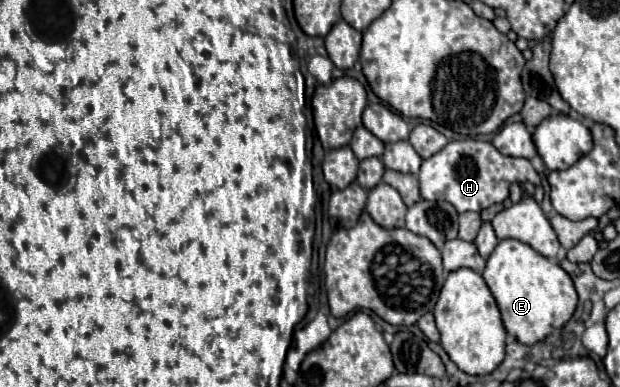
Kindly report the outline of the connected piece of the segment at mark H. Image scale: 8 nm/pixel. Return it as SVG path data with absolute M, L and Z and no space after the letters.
M467 138L467 140L455 140L455 142L449 142L443 150L439 150L437 154L433 154L431 158L423 160L419 169L419 186L421 186L421 196L425 200L447 200L451 202L457 212L481 212L493 204L501 204L509 198L509 188L511 184L527 184L531 182L533 186L539 186L541 184L541 178L539 174L535 172L535 168L531 166L531 162L527 158L511 158L511 156L503 156L497 148L491 146L491 142L483 142L483 140L473 140L473 138Z

